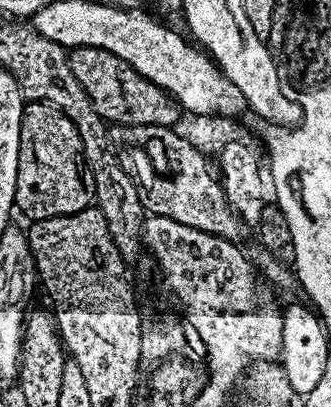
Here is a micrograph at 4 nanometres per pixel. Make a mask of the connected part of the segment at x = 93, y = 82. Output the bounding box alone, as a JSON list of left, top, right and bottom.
[67,45,181,128]

